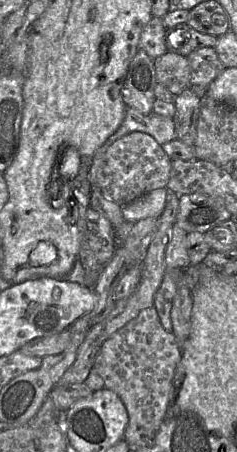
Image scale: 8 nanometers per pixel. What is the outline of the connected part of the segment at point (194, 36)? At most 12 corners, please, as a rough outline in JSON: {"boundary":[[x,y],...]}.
{"boundary":[[186,23],[167,28],[167,50],[188,56],[214,48],[217,36]]}

